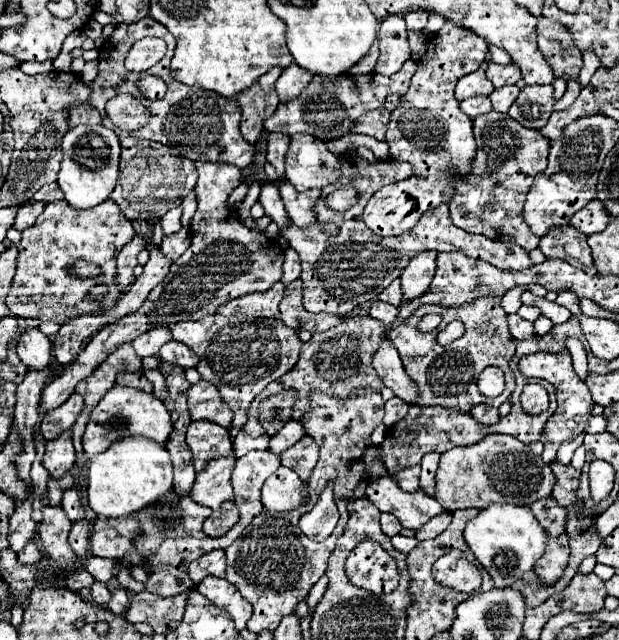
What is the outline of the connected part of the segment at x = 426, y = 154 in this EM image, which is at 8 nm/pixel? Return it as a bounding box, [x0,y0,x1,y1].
[364,22,488,236]

